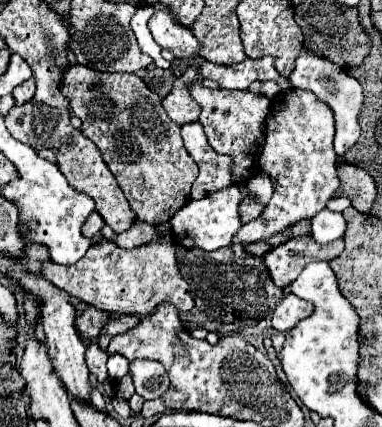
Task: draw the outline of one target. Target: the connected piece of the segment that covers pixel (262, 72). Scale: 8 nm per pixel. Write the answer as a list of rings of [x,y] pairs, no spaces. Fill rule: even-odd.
[[[263,56],[257,60],[245,58],[243,62],[237,64],[213,64],[205,60],[201,64],[201,72],[203,78],[211,78],[219,82],[223,88],[233,88],[233,90],[247,90],[255,80],[259,82],[275,80],[283,90],[291,88],[291,82],[277,74],[271,56]]]

